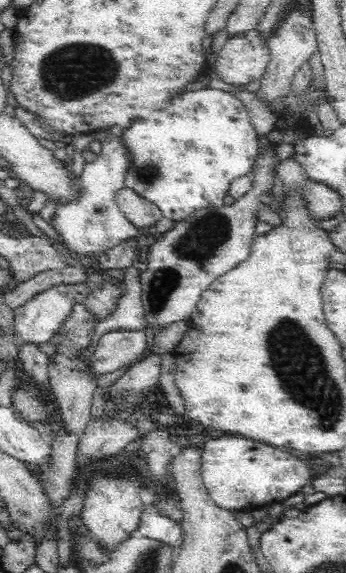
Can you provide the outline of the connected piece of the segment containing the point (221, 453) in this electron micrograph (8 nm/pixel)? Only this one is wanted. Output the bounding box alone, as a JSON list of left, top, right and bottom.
[200,435,310,512]

